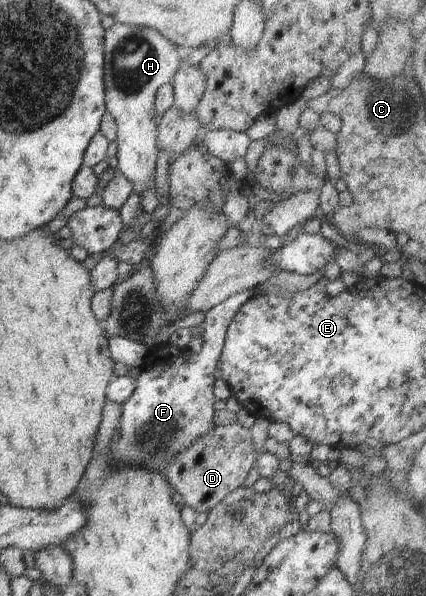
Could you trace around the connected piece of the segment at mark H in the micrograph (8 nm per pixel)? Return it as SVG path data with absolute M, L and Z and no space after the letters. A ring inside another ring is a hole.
M115 24L105 32L104 36L104 68L105 68L105 106L113 116L117 131L117 170L133 184L135 194L145 192L145 188L154 185L155 165L159 148L157 146L154 100L157 90L170 83L181 64L183 51L173 42L165 40L161 32L149 28L133 28L125 24Z

